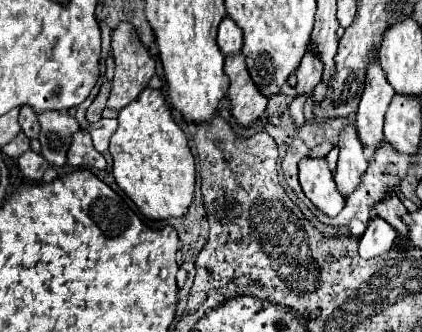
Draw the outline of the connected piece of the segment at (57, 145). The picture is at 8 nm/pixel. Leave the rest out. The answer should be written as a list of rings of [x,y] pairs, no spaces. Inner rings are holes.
[[[44,111],[38,115],[40,121],[40,155],[54,167],[66,163],[66,153],[72,141],[72,135],[80,129],[76,119],[68,111]]]

